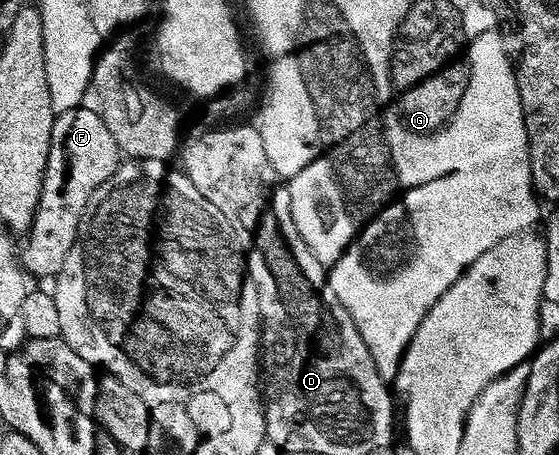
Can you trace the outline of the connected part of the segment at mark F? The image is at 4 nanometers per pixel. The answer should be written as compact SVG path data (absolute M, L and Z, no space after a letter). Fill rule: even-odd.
M86 108L59 112L52 123L40 203L34 212L30 232L25 238L26 246L20 249L20 265L27 274L35 273L38 277L50 278L57 274L72 243L78 237L80 219L92 191L96 191L104 179L118 170L120 154L116 139L112 139L112 131L108 131L101 113Z

